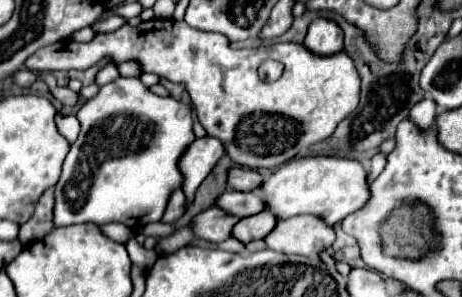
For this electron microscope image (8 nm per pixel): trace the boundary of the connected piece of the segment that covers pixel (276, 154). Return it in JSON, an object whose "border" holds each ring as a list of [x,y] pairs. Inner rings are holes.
{"border":[[[151,19],[143,21],[137,27],[125,23],[113,33],[95,35],[91,43],[77,43],[65,39],[39,49],[27,59],[25,67],[31,71],[83,71],[97,65],[105,57],[113,63],[137,61],[141,65],[141,73],[157,73],[159,77],[165,77],[173,83],[183,83],[187,87],[187,93],[191,95],[197,119],[205,127],[207,135],[221,139],[231,161],[249,169],[271,169],[281,163],[287,163],[297,153],[307,151],[309,145],[333,135],[335,127],[359,103],[359,75],[355,71],[355,65],[351,63],[351,57],[345,51],[331,57],[315,57],[315,53],[307,51],[305,45],[299,43],[273,43],[257,49],[231,49],[227,37],[193,29],[185,21],[175,19]],[[267,59],[275,59],[285,65],[281,79],[275,83],[261,83],[261,79],[257,77],[257,67]]]}

